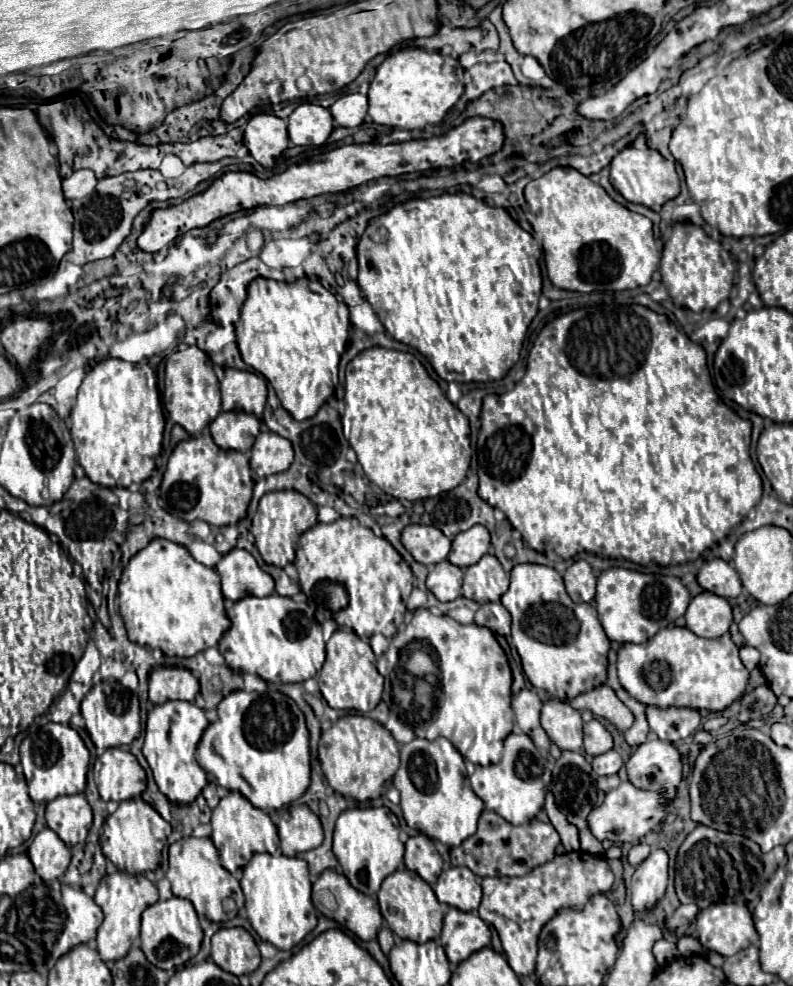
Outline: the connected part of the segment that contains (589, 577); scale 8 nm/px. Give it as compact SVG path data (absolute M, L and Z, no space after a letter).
M574 561L564 573L564 583L574 603L588 603L594 599L596 577L586 561Z

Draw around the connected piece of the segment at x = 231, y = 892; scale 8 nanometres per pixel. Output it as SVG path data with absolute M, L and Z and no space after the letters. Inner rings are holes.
M188 837L186 841L180 839L180 841L172 843L170 845L170 869L168 869L166 877L172 883L172 893L176 897L192 901L196 913L208 917L210 921L220 923L220 921L228 919L226 911L222 909L222 901L226 897L232 897L238 909L244 906L244 894L240 882L228 871L224 871L224 867L220 865L220 859L218 859L218 851L210 837L202 837L202 839Z

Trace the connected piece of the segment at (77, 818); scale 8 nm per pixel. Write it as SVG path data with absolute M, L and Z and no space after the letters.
M82 793L62 795L46 805L46 823L68 847L72 847L86 841L92 827L92 809Z

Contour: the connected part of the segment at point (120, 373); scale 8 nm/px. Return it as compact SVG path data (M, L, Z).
M104 359L100 363L96 363L84 377L80 389L78 389L78 399L76 399L76 405L72 407L70 413L70 435L72 441L74 441L74 447L76 447L76 457L80 457L80 465L86 473L86 477L98 485L104 485L104 487L130 487L130 483L142 483L146 481L152 471L156 468L156 455L160 453L160 447L162 445L162 431L165 428L165 417L162 413L162 403L160 403L160 393L158 393L158 383L156 371L146 363L130 363L122 361L122 359Z

